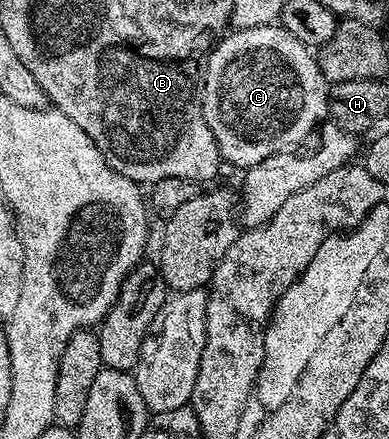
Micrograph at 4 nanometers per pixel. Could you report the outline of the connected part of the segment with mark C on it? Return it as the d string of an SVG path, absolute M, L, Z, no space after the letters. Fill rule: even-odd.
M270 25L242 31L233 29L207 56L203 67L201 111L205 114L205 124L219 145L222 160L226 164L234 163L240 169L248 169L271 157L271 153L304 144L329 114L329 89L330 84L325 82L314 52L295 41L295 37L291 37L291 33L284 31L281 26Z

